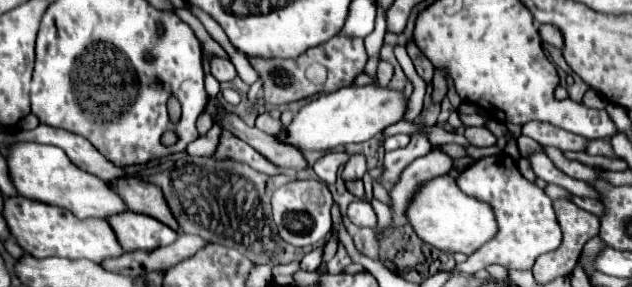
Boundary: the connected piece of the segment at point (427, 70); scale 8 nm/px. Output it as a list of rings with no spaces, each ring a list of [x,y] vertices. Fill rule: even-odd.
[[[407,44],[407,52],[409,52],[409,56],[411,56],[413,64],[415,64],[417,74],[419,74],[427,84],[431,84],[431,78],[433,78],[433,64],[423,56],[423,52],[421,52],[415,44]]]

